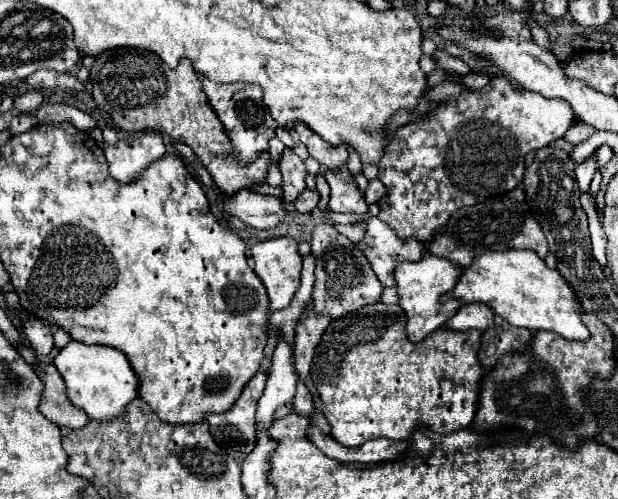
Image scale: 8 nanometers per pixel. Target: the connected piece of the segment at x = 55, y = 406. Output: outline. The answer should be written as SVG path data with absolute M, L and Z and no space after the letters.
M38 361L32 365L36 375L44 381L44 391L40 399L40 413L60 427L80 429L88 423L88 415L82 409L76 409L64 393L64 379L52 363Z

